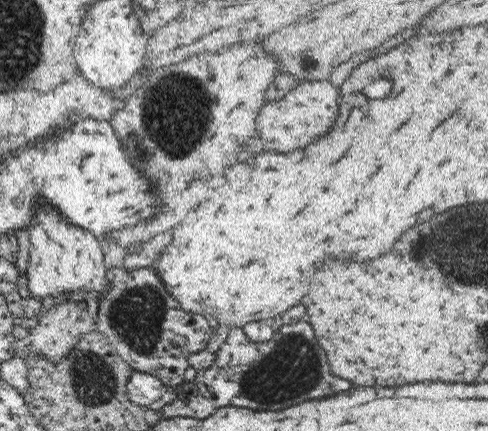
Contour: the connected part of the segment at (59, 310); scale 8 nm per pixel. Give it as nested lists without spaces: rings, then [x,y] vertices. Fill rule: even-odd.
[[[62,302],[45,311],[45,314],[40,316],[37,327],[27,334],[30,340],[30,352],[38,352],[50,363],[65,359],[74,345],[96,327],[96,318],[92,317],[86,308],[86,305],[79,305],[77,302]]]

